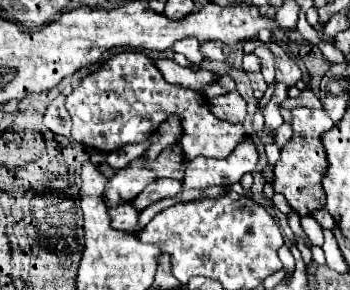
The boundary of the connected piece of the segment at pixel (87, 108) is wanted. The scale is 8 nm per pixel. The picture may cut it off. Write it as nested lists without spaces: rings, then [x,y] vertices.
[[[141,52],[113,54],[95,72],[87,74],[77,88],[73,88],[65,100],[65,108],[73,122],[73,138],[101,152],[113,152],[127,144],[145,142],[145,138],[151,136],[169,116],[177,116],[183,126],[179,146],[185,160],[197,156],[227,158],[245,136],[241,124],[215,118],[201,92],[165,82],[151,58]]]

